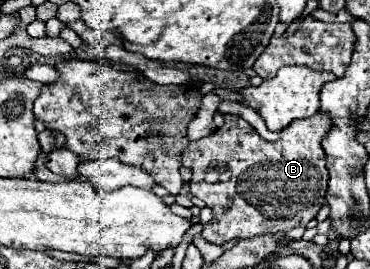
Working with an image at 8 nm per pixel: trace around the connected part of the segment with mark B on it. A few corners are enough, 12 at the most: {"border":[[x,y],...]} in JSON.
{"border":[[331,115],[269,143],[243,117],[189,143],[201,235],[305,227],[325,205]]}

